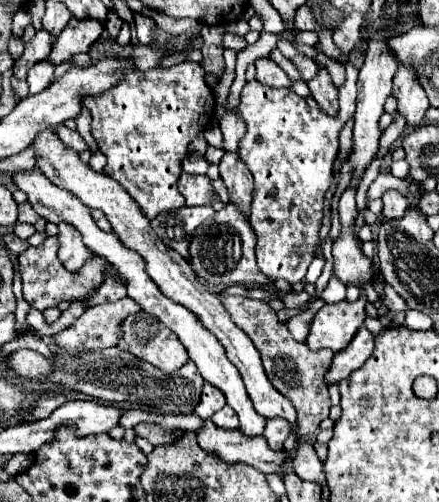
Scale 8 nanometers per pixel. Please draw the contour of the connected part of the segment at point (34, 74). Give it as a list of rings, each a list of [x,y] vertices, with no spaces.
[[[39,61],[37,65],[33,65],[27,75],[27,83],[29,83],[31,93],[41,93],[43,89],[47,89],[47,85],[53,79],[53,71],[55,71],[55,67],[49,65],[49,61]]]

